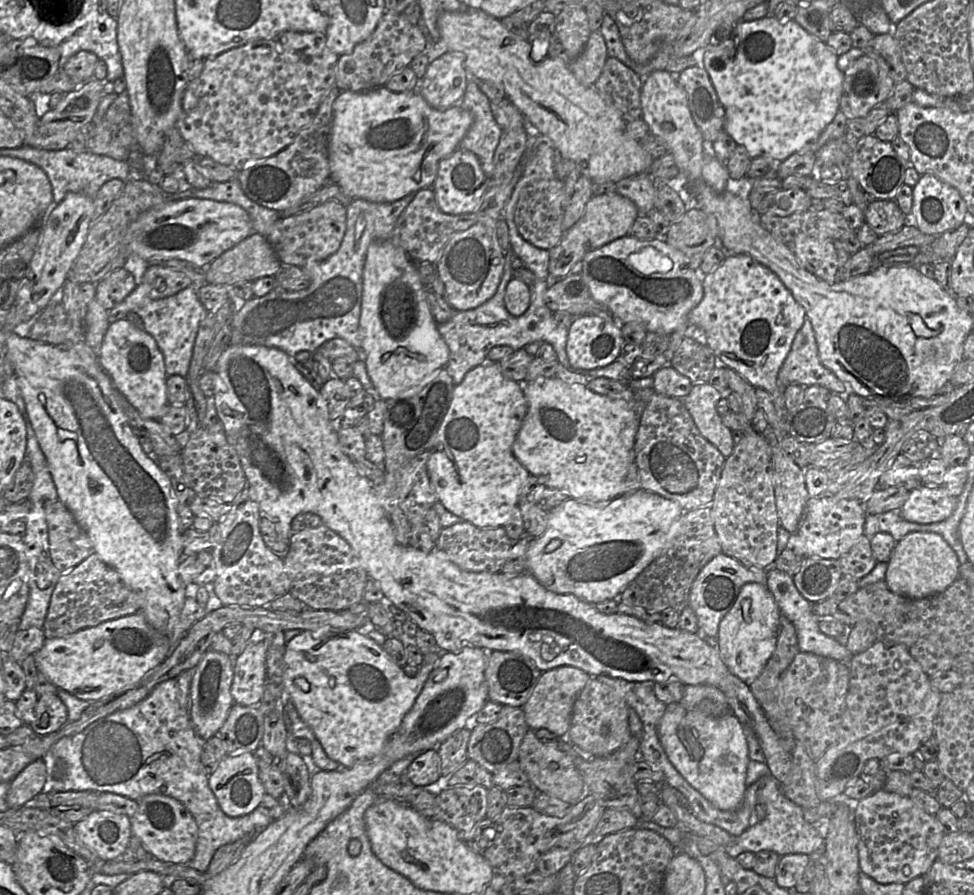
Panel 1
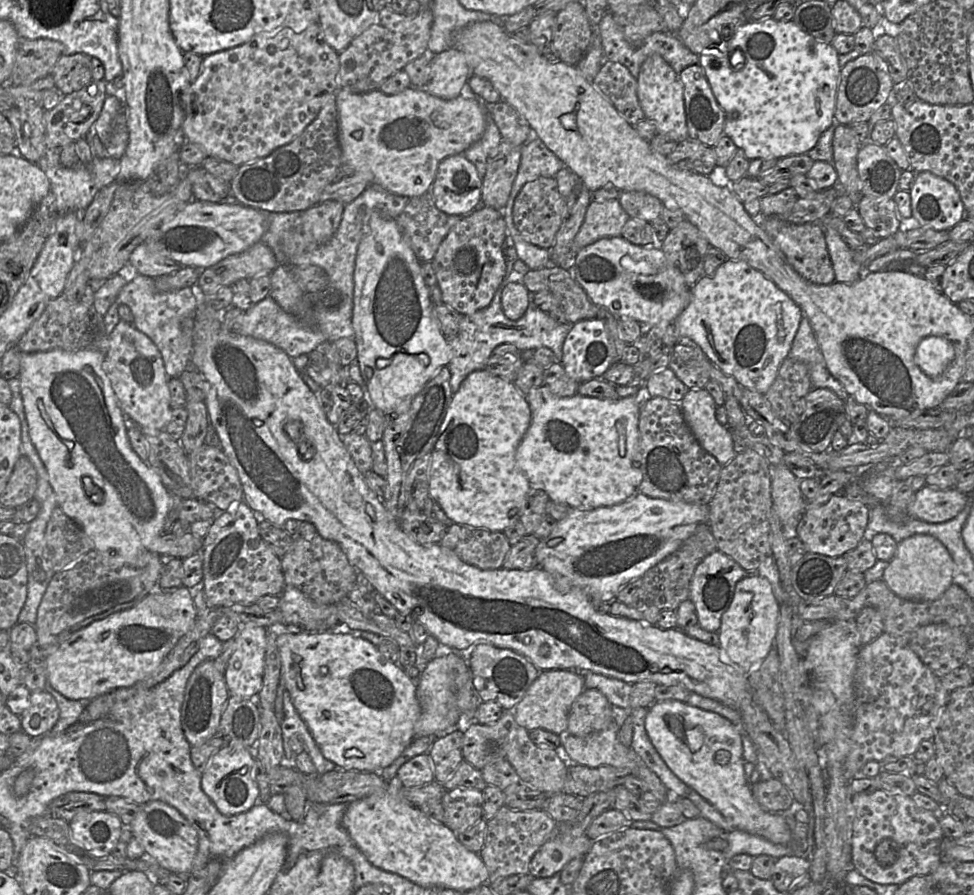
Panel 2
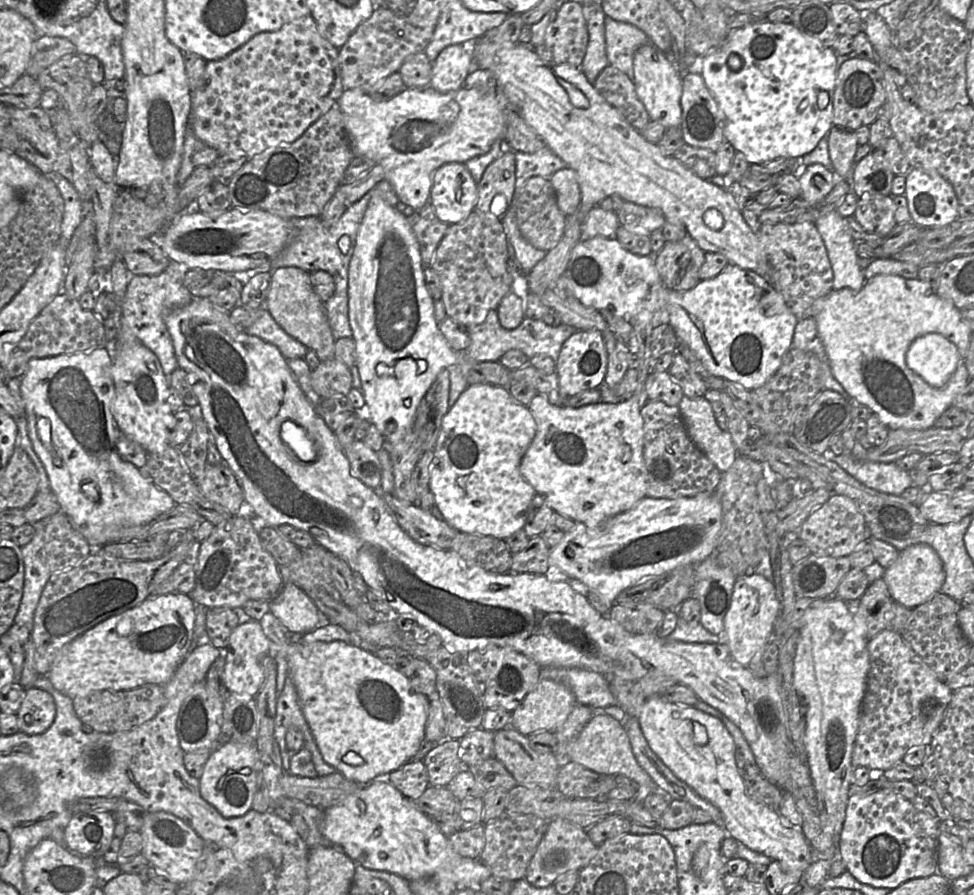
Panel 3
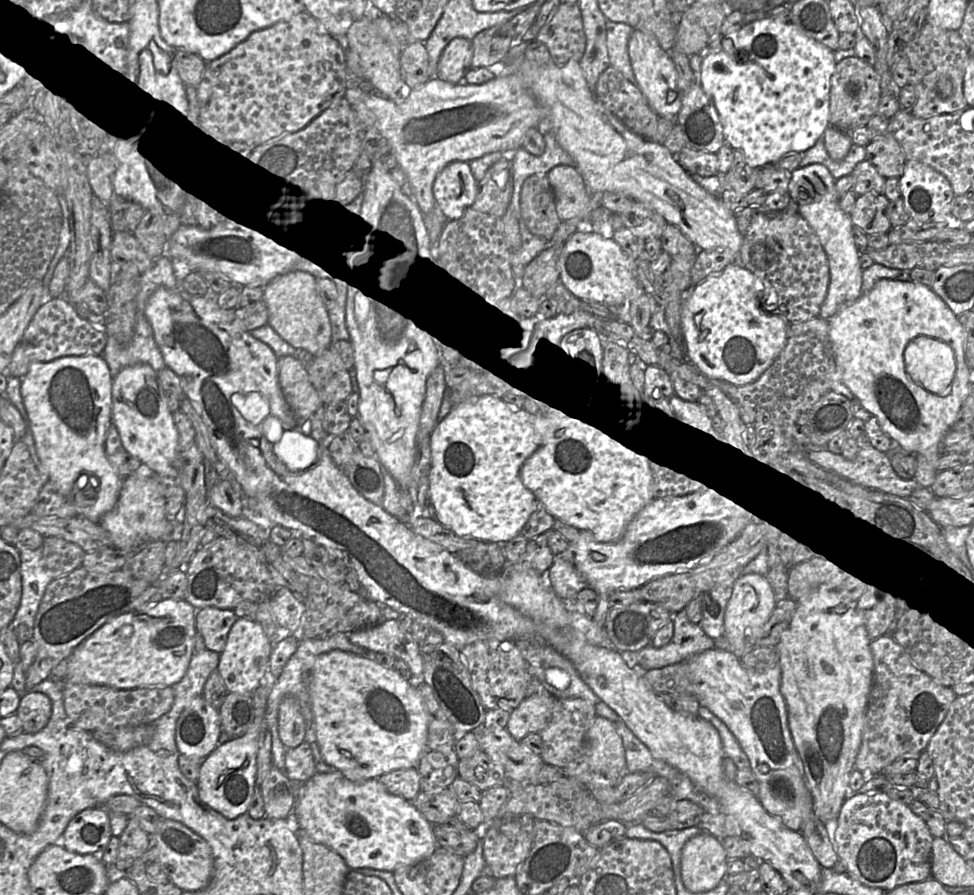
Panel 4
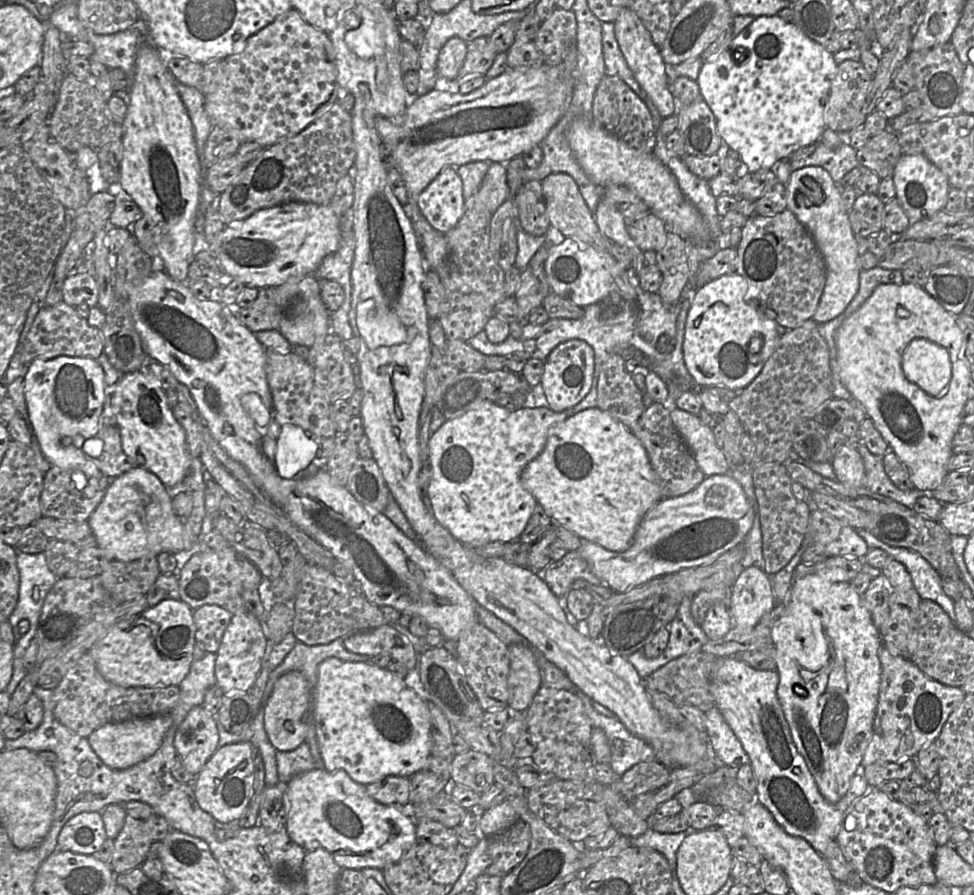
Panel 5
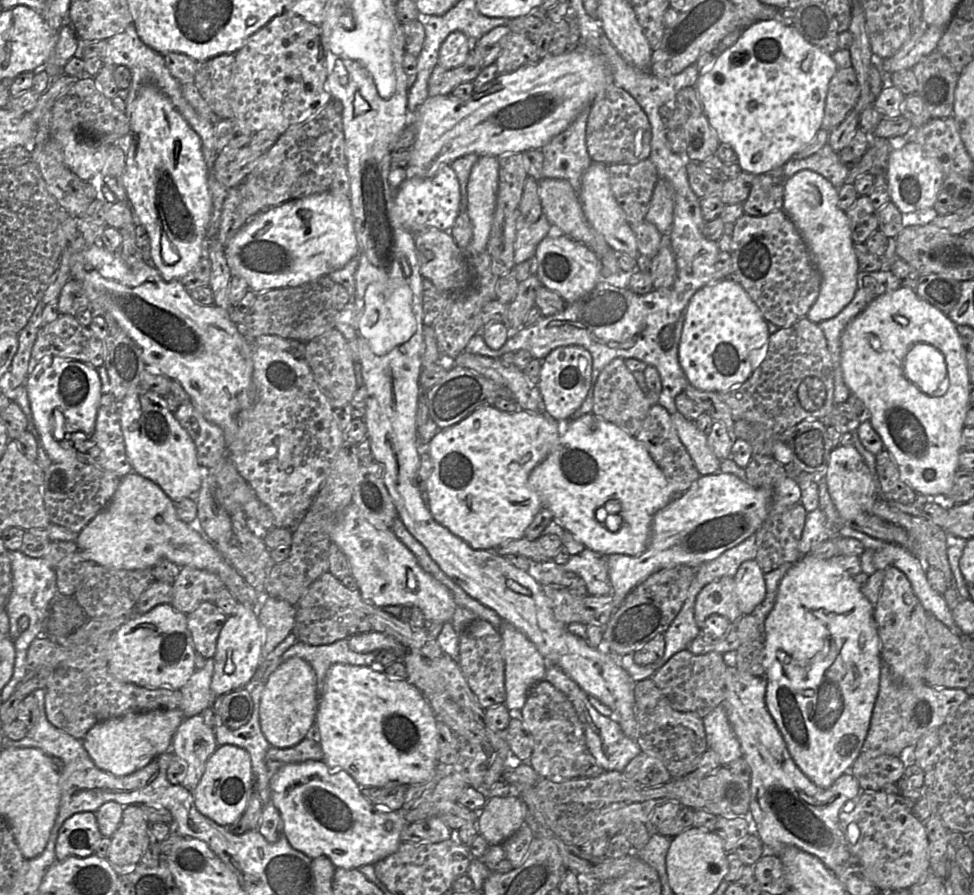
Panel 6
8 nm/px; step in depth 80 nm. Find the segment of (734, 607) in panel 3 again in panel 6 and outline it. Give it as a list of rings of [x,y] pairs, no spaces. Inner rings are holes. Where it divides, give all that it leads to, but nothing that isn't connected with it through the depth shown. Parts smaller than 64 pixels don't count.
[[[755,559],[744,561],[736,572],[735,594],[742,615],[750,615],[764,600],[766,595],[764,575]]]

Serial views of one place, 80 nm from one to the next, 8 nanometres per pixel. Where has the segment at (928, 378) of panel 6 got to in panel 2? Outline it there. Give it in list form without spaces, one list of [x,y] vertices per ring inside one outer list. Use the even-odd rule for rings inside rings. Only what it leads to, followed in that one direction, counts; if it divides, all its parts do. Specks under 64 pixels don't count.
[[[928,336],[921,340],[915,353],[915,362],[929,377],[940,377],[955,357],[953,344],[942,337]]]

